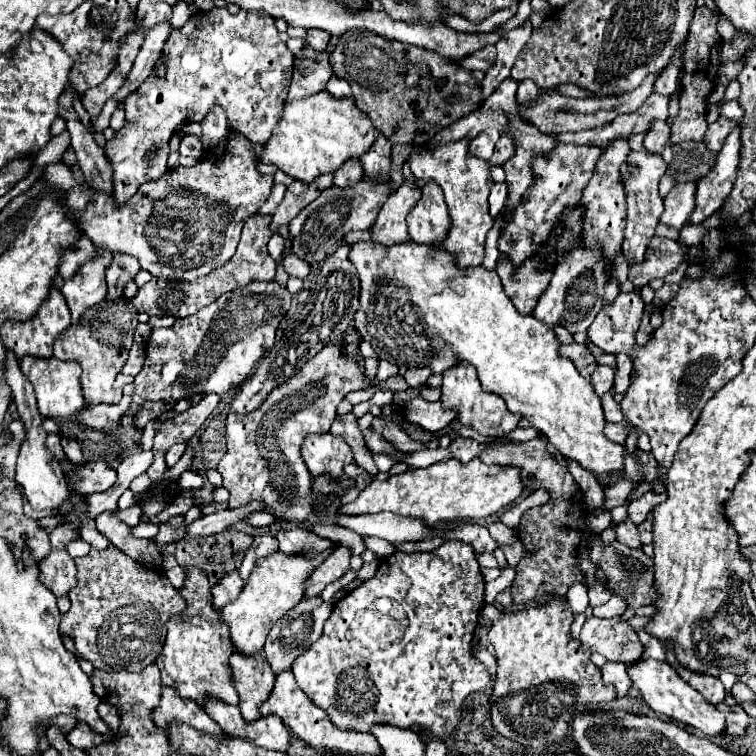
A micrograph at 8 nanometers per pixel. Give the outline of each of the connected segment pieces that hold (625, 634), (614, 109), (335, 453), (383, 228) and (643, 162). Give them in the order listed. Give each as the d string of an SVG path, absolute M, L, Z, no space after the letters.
M589 618L581 630L581 642L593 652L603 654L607 662L637 662L643 652L637 632L621 618Z
M649 74L641 86L637 86L633 92L625 92L621 96L593 96L589 100L577 100L577 98L567 98L567 96L559 96L559 94L541 96L537 106L533 106L533 112L529 114L529 122L553 138L561 132L579 132L579 130L587 130L587 128L601 128L601 126L613 122L615 116L619 116L619 114L635 112L645 102L649 92L653 92L655 78L657 78L657 74Z
M331 434L307 436L301 448L303 460L313 478L319 476L343 476L343 468L353 462L353 450L343 438L335 438Z
M403 182L383 204L375 224L363 232L345 234L345 240L351 244L359 240L377 240L379 244L385 244L385 246L409 242L405 216L419 200L419 196L421 196L419 188L415 188L411 182Z
M645 150L629 152L625 164L621 164L621 178L625 184L625 198L627 198L627 216L625 216L625 244L623 256L629 266L639 264L645 260L645 252L649 242L655 234L655 226L659 224L659 216L663 212L663 198L659 196L659 180L665 174L667 164L657 154L649 154Z

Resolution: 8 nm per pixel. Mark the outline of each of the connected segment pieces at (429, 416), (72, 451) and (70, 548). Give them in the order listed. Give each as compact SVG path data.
M421 396L405 404L405 420L413 424L421 424L421 428L429 432L437 432L447 428L455 420L453 410L445 410L441 402L425 402Z
M69 440L69 444L63 444L63 450L65 454L69 454L69 458L75 463L85 463L85 458L83 458L83 452L81 452L81 446L77 444L77 440Z
M75 540L75 542L69 542L66 546L68 554L72 558L82 557L89 553L91 546L85 542L85 540Z

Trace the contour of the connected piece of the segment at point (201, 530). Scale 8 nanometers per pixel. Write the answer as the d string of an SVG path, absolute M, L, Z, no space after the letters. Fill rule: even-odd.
M249 504L249 506L245 506L245 508L221 510L221 512L203 516L203 518L191 522L191 524L185 528L187 538L201 538L201 536L211 536L211 534L223 532L225 528L229 528L231 524L243 520L249 512L255 512L255 510L263 510L263 504Z

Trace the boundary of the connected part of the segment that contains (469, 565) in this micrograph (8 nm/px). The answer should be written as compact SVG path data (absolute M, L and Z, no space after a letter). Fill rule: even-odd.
M445 542L441 544L437 550L433 552L415 552L415 554L405 554L405 552L395 552L387 558L381 560L377 574L371 580L365 580L361 586L357 586L355 590L351 590L347 596L343 596L339 602L333 604L333 612L329 616L329 620L325 622L325 630L323 636L305 652L301 654L295 662L293 662L293 674L295 680L299 684L301 690L305 690L305 694L327 712L329 720L341 728L341 730L355 730L355 732L369 732L371 726L375 724L391 724L391 726L399 726L399 728L413 728L419 726L419 736L421 740L427 744L431 740L441 740L445 742L455 728L461 722L461 714L463 714L463 702L471 692L481 692L487 682L489 682L489 672L487 668L475 660L471 656L471 640L477 628L477 618L479 612L485 606L485 580L483 574L479 570L479 562L477 556L473 552L473 548L465 542Z

